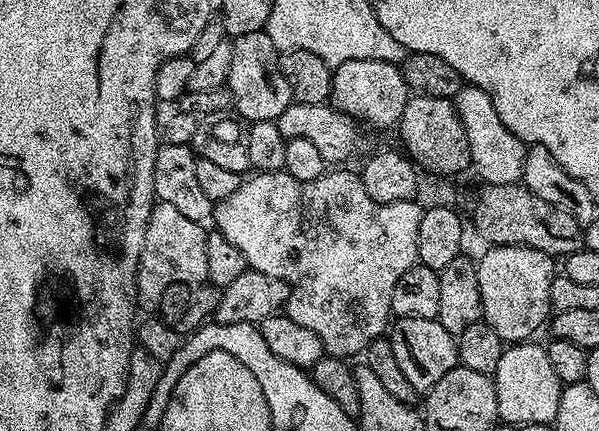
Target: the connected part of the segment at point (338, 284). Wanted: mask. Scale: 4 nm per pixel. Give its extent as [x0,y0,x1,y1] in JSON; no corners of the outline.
[213,168,424,360]

